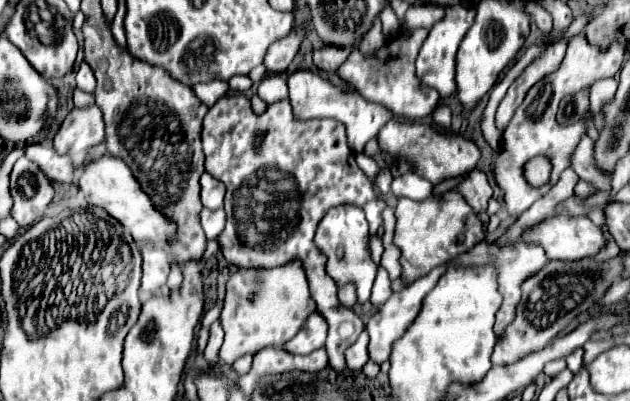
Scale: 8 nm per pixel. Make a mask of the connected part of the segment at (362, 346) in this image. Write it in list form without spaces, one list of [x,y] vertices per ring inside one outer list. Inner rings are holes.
[[[362,332],[360,338],[346,350],[346,364],[348,364],[350,370],[360,372],[362,366],[370,360],[370,358],[368,358],[368,352],[366,352],[366,344],[368,344],[368,336],[366,336],[366,332]]]

